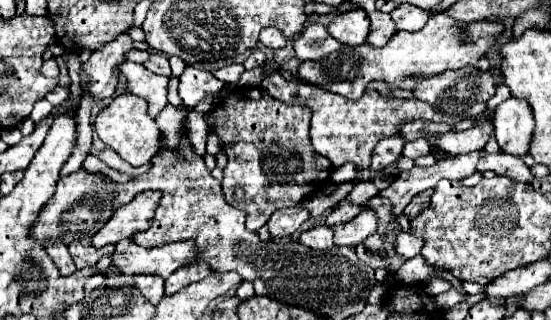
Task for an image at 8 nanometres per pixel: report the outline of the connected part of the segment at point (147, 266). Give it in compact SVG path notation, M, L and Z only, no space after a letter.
M123 239L116 244L112 266L126 276L156 274L168 278L180 266L196 260L198 250L190 242L162 244L160 248L140 248L136 242Z

